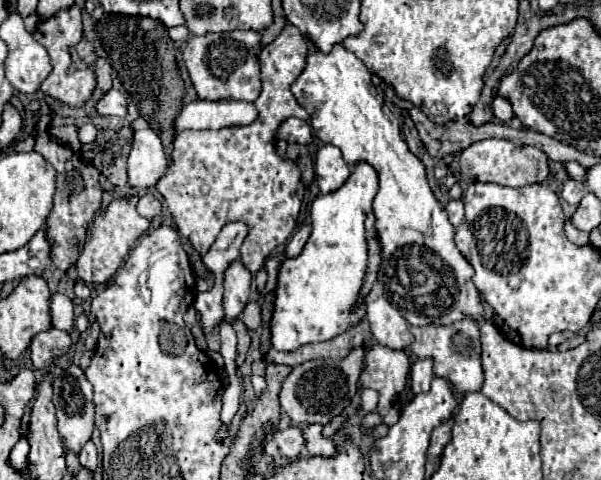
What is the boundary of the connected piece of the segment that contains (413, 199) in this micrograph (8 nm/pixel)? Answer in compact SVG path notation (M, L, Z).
M341 43L331 53L311 49L305 69L291 85L291 93L309 113L317 139L339 147L345 163L367 161L379 175L373 211L383 255L377 281L383 297L411 325L449 325L463 317L481 319L483 305L471 281L473 267L457 251L453 243L455 229L427 185L425 165L407 149L399 121L373 87L363 61Z

